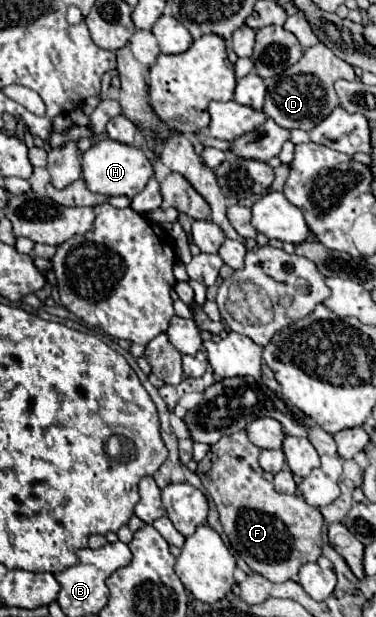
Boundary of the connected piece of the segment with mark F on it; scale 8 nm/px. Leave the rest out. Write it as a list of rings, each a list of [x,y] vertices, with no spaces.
[[[238,431],[234,435],[222,437],[216,445],[210,447],[206,457],[198,463],[196,475],[200,477],[202,485],[206,487],[208,495],[212,497],[212,501],[216,505],[222,529],[228,535],[230,545],[238,551],[238,555],[246,561],[246,565],[254,573],[260,573],[266,579],[276,581],[276,583],[288,581],[288,579],[296,581],[298,569],[304,563],[316,561],[322,555],[324,519],[322,519],[320,509],[308,505],[302,495],[280,495],[280,493],[276,493],[272,483],[262,477],[262,469],[258,465],[258,455],[260,455],[260,449],[256,449],[256,445],[252,445],[248,441],[244,431]]]

